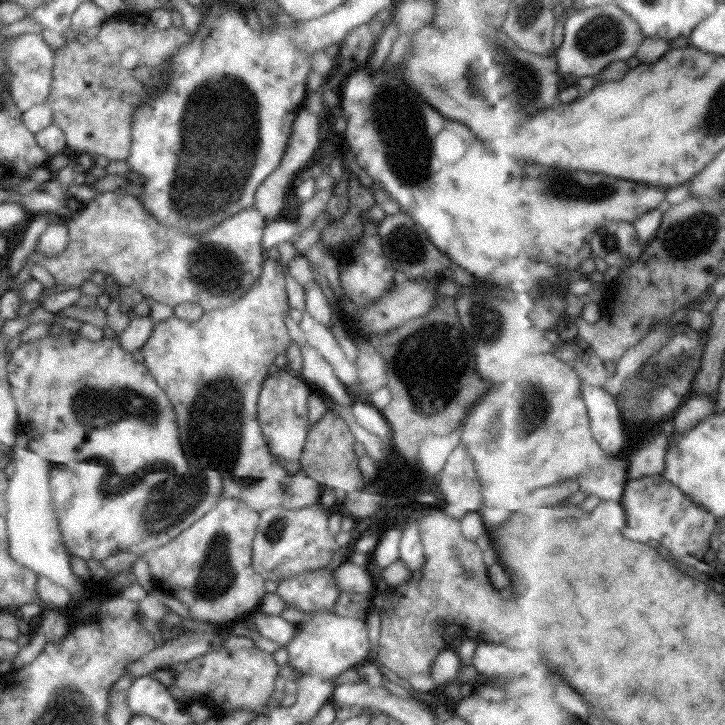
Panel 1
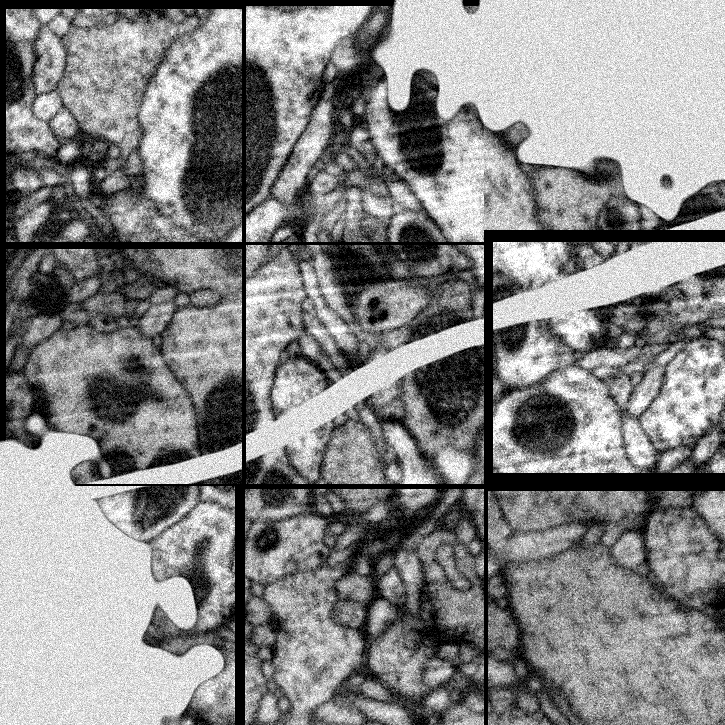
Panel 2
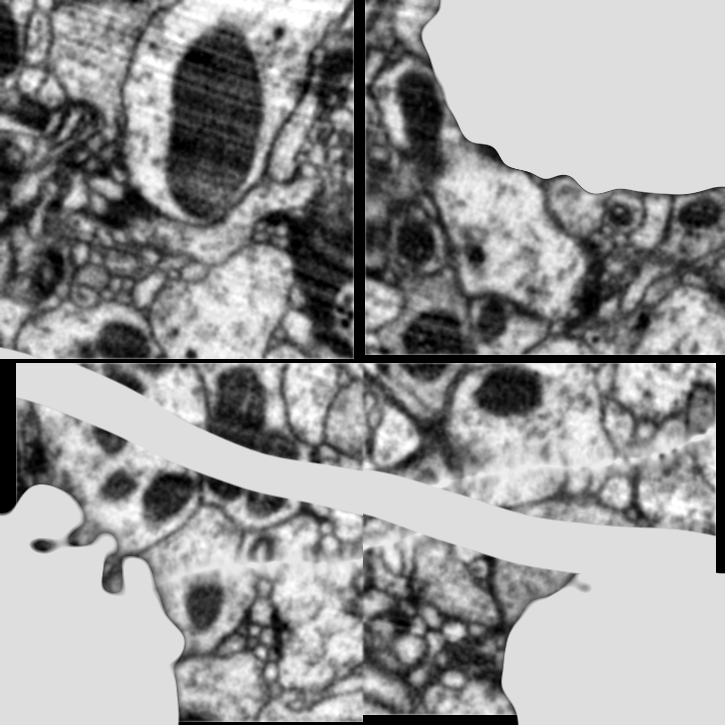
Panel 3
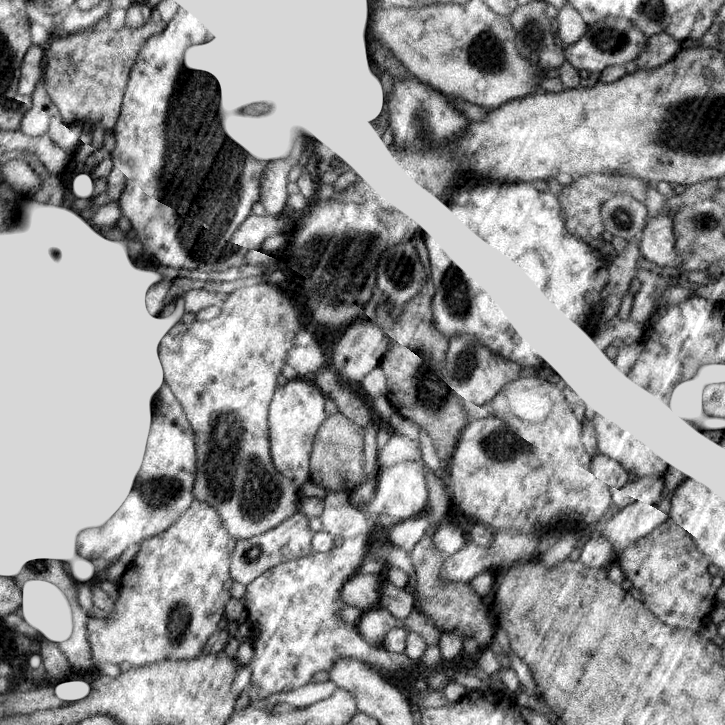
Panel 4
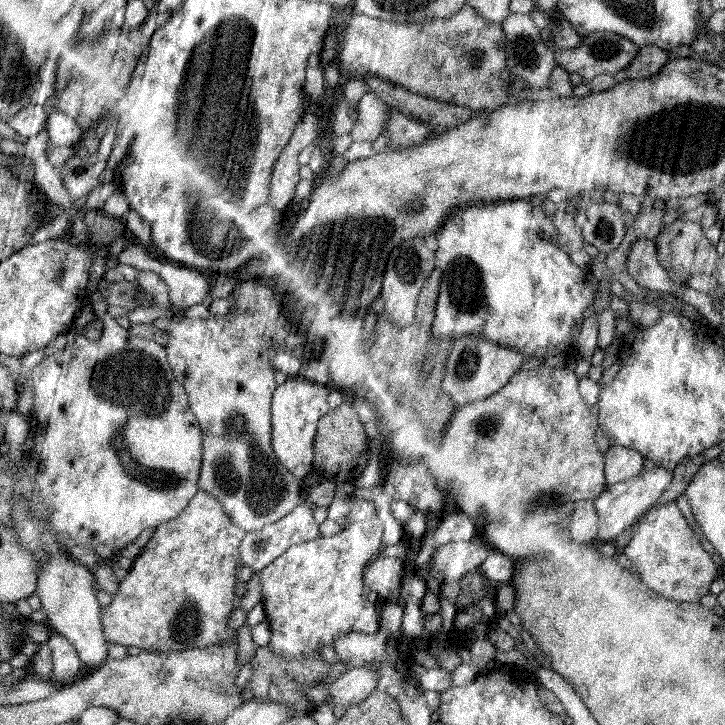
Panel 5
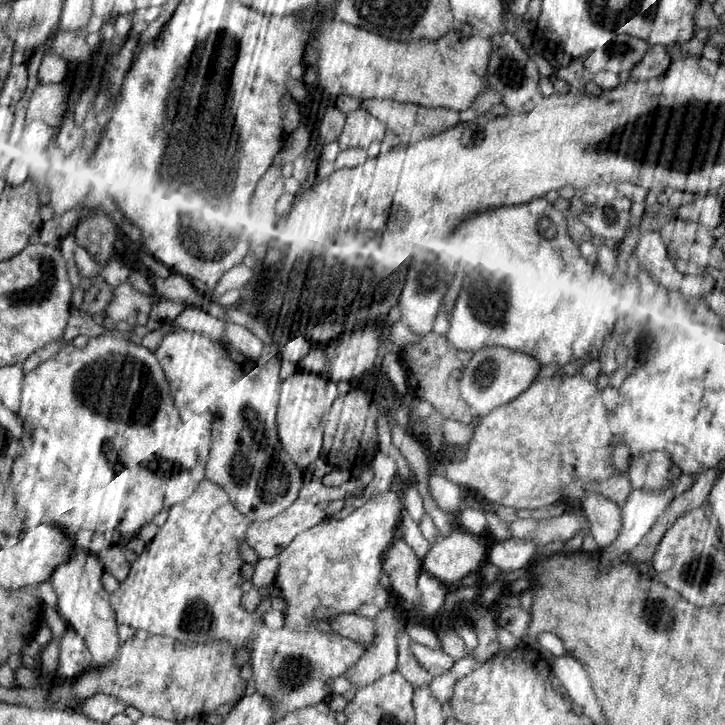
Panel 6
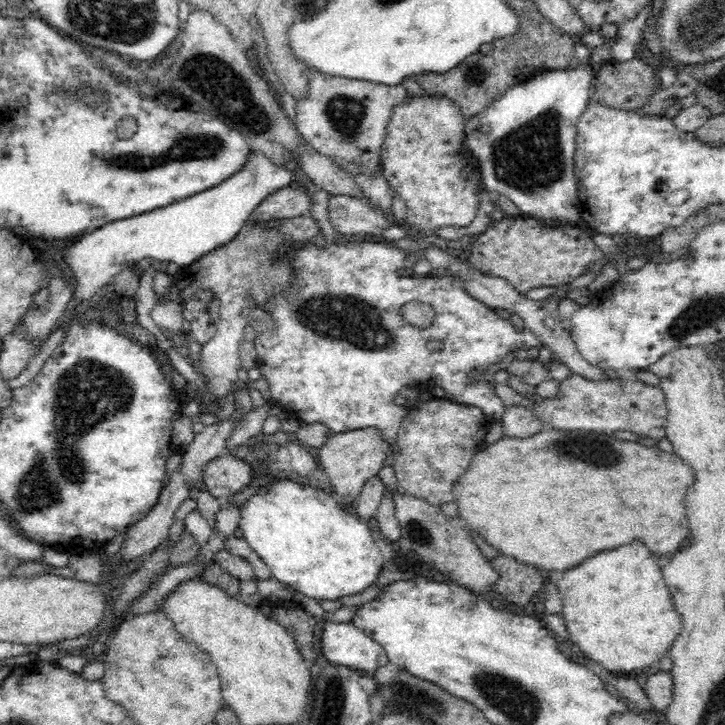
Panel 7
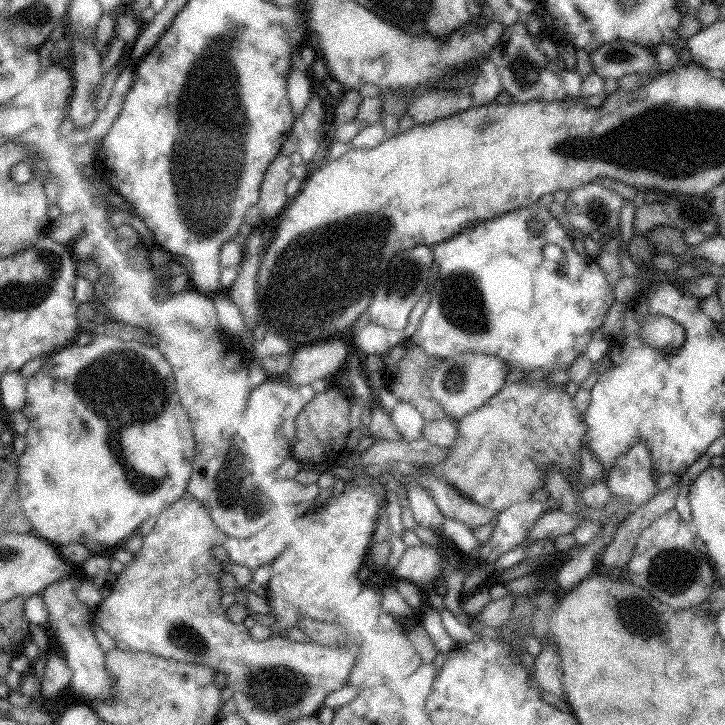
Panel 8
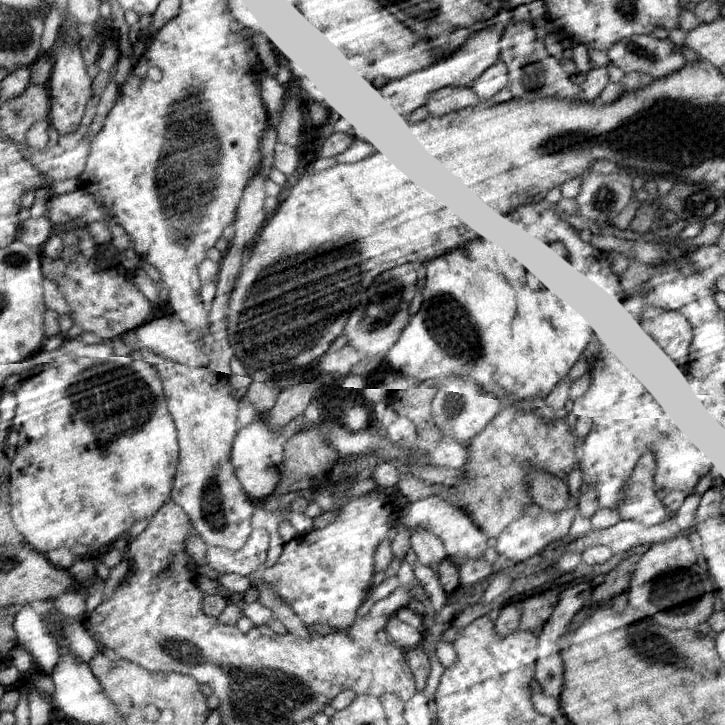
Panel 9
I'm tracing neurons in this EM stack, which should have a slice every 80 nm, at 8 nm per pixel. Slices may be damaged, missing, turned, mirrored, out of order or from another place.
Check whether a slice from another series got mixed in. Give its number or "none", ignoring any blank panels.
7

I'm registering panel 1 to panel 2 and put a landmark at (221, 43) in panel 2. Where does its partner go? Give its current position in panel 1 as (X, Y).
(203, 48)

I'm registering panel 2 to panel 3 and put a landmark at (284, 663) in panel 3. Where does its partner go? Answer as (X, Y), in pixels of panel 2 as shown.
(276, 662)

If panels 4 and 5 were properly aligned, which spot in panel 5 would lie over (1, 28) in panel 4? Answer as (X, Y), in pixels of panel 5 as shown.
(21, 35)

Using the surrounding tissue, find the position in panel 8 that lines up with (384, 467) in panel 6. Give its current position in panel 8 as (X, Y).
(361, 465)

